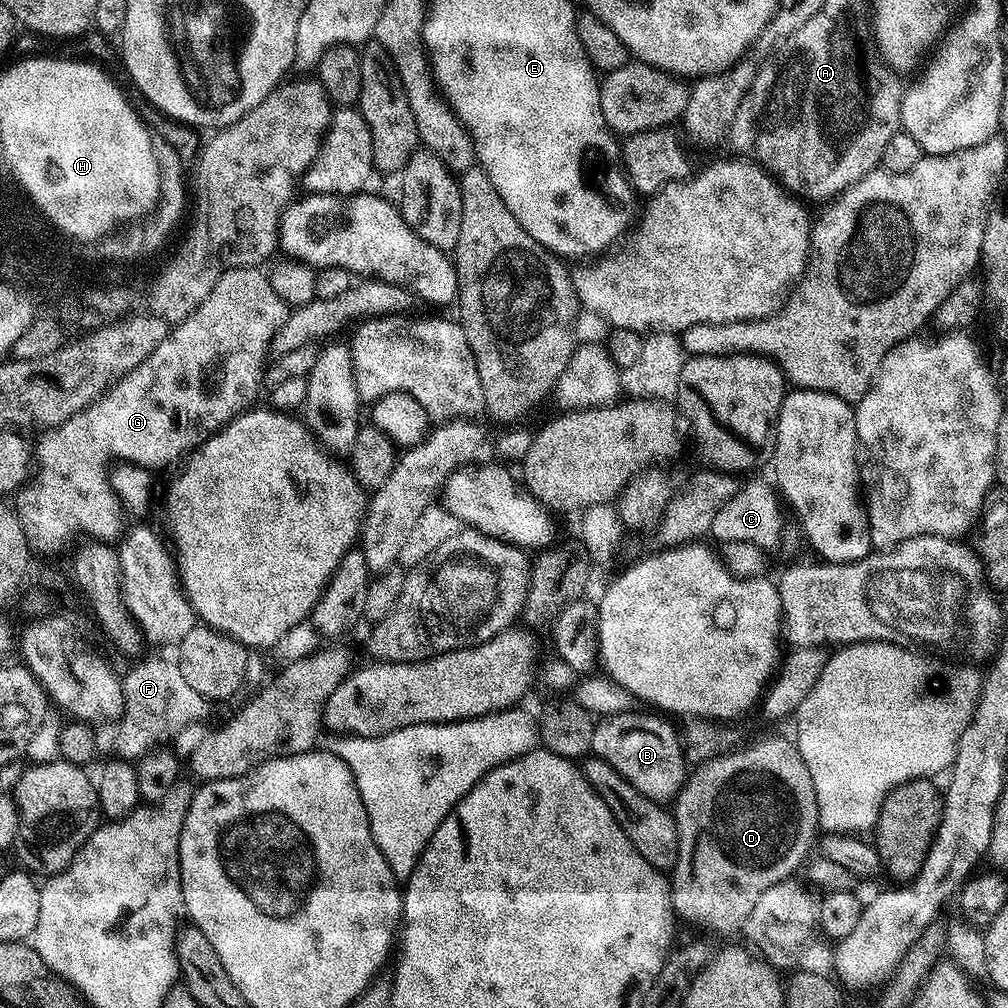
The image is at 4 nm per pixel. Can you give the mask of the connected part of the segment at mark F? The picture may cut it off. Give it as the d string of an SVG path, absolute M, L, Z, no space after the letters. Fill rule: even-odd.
M150 658L142 661L137 661L138 664L121 677L124 710L112 736L115 755L131 762L150 752L158 744L156 742L173 729L204 717L210 708L205 697L188 685L175 659Z

